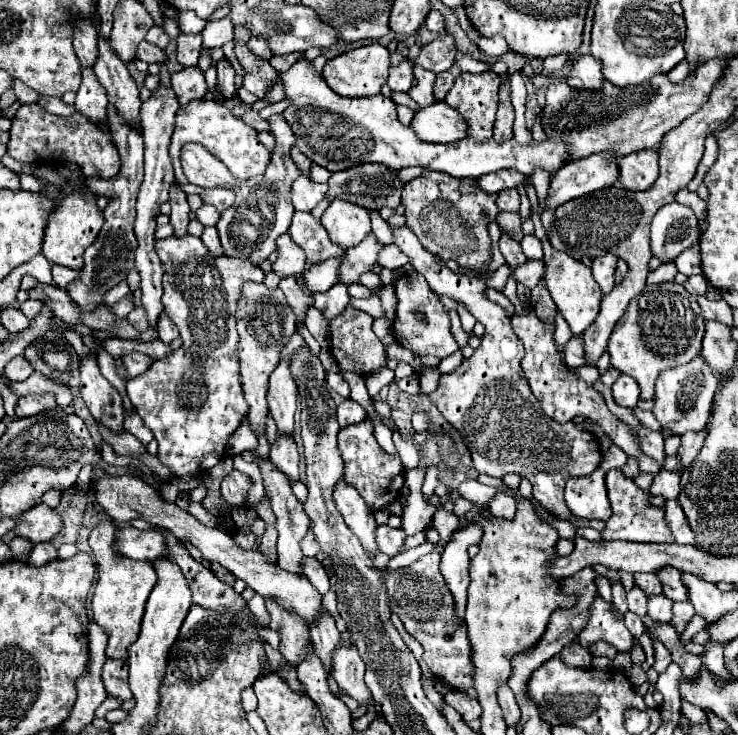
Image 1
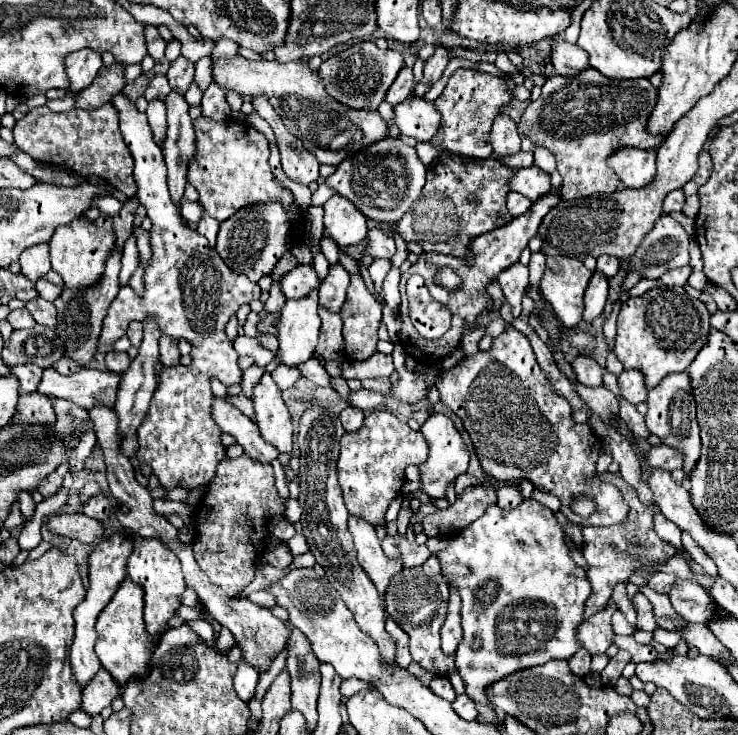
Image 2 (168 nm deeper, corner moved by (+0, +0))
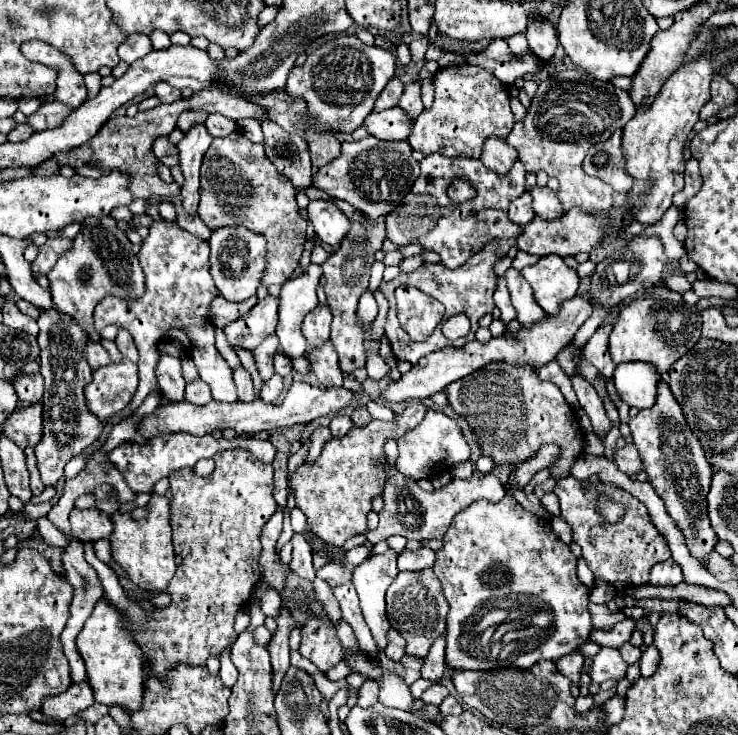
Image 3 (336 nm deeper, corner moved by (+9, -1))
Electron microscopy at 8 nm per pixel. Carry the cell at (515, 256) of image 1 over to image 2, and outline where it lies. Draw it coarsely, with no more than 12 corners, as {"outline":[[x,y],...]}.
{"outline":[[513,264],[499,274],[499,286],[513,316],[521,314],[529,270]]}

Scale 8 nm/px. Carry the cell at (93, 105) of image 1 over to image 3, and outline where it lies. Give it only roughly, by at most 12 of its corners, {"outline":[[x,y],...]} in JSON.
{"outline":[[20,99],[18,111],[30,117],[40,107],[40,99]]}

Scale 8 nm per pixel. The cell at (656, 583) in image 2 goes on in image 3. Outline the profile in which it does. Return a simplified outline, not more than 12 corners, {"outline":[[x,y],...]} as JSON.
{"outline":[[674,559],[656,563],[650,585],[678,585],[684,581]]}

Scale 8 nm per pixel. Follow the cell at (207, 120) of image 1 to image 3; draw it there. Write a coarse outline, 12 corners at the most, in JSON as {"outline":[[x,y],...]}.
{"outline":[[242,131],[214,139],[200,219],[268,239],[262,283],[284,283],[306,243],[294,187]]}

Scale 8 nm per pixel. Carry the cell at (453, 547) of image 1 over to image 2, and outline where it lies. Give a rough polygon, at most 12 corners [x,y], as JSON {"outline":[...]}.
{"outline":[[451,588],[441,650],[453,656],[461,642],[461,598]]}

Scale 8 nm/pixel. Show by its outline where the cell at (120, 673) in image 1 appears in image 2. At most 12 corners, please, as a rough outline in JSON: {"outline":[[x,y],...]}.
{"outline":[[101,668],[85,686],[79,710],[95,716],[121,686]]}

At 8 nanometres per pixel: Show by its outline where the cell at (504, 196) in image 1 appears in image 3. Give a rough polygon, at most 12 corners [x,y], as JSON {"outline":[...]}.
{"outline":[[528,193],[510,203],[508,217],[526,225],[534,219]]}

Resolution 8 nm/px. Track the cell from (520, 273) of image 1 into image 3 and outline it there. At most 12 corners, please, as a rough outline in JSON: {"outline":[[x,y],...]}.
{"outline":[[518,253],[512,267],[522,271],[538,259],[528,253]]}

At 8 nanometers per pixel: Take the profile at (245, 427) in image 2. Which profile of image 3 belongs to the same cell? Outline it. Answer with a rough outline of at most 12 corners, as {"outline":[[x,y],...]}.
{"outline":[[204,381],[186,383],[186,401],[206,405],[212,401]]}

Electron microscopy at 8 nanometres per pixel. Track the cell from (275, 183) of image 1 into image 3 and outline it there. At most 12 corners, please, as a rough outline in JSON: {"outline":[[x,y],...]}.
{"outline":[[220,227],[210,273],[228,301],[252,297],[266,269],[266,237]]}

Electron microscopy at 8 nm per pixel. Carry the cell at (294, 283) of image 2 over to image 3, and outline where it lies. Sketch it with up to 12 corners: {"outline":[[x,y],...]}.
{"outline":[[268,295],[228,323],[230,345],[256,349],[274,333],[280,299]]}

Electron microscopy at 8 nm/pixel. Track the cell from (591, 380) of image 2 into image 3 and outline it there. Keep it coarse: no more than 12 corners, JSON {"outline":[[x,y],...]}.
{"outline":[[572,375],[578,401],[594,433],[604,439],[612,423],[602,399],[582,375]]}

